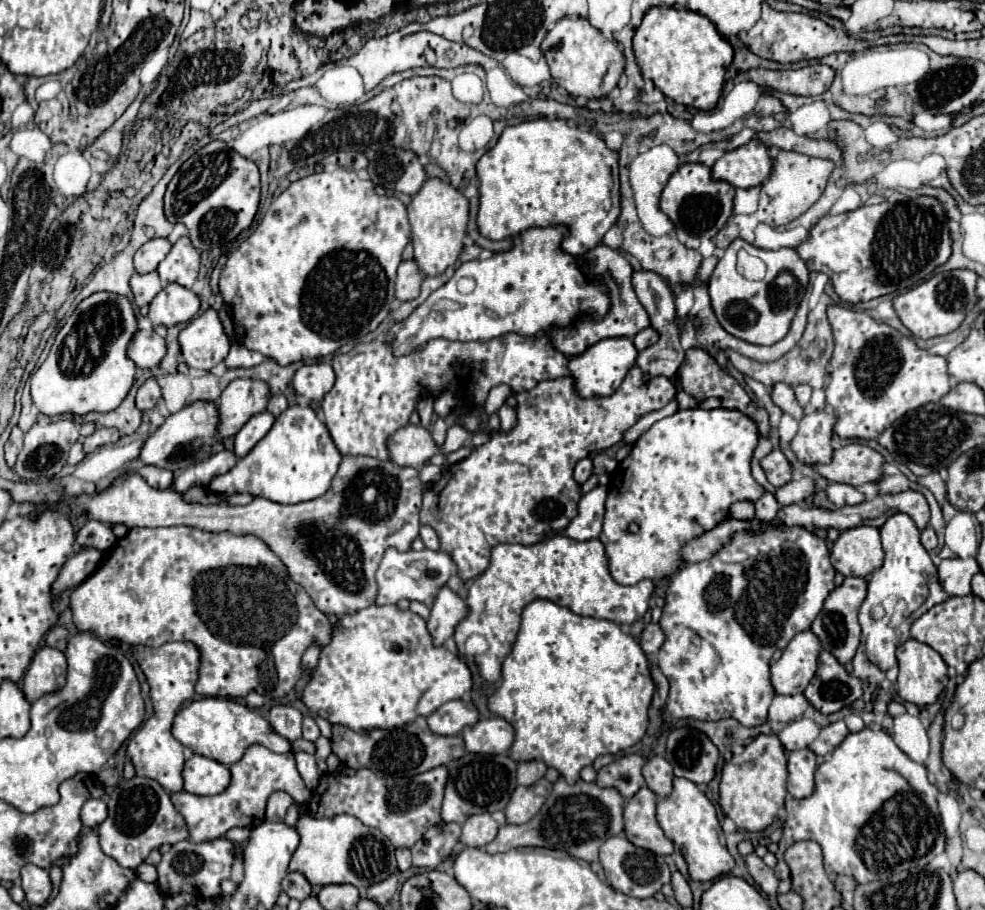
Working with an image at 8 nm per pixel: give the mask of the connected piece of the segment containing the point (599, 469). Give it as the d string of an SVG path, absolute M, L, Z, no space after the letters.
M598 453L594 455L594 473L602 475L602 473L612 473L618 467L618 461L608 457L606 453Z

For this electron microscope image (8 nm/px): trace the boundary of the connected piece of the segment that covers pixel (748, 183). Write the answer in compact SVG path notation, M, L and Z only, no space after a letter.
M754 137L750 143L726 151L722 159L718 159L712 167L712 177L720 181L728 181L734 187L750 189L762 185L772 171L772 159L768 155L768 147Z

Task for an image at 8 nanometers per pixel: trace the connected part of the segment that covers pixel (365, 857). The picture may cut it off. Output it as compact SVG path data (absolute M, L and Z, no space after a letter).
M304 815L298 819L298 833L300 845L292 855L290 871L302 873L312 885L350 883L358 889L366 889L398 871L394 847L388 843L388 837L378 829L366 827L352 815L336 815L332 819Z

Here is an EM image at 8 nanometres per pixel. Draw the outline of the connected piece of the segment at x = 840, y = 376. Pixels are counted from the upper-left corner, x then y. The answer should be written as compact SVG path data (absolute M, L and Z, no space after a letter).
M840 305L828 307L834 335L830 381L824 387L826 405L836 413L834 431L842 439L878 439L878 435L904 413L926 403L938 403L950 389L946 357L920 349L912 337L902 335L888 323L876 321L864 311Z

